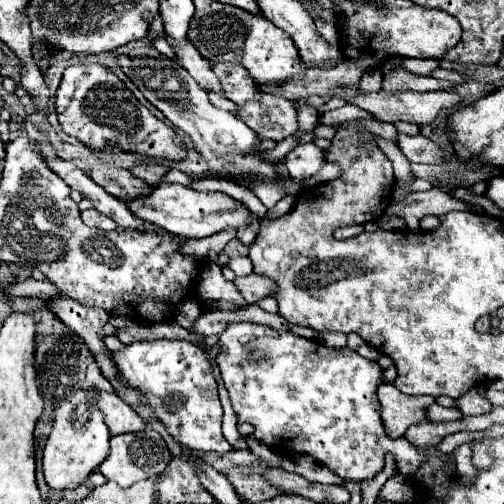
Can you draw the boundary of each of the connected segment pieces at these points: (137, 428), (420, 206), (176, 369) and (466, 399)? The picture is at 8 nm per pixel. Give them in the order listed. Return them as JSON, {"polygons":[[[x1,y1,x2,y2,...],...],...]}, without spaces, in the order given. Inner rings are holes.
{"polygons":[[[101,392,99,406,111,434,141,432,147,428,145,422,139,418,139,414,129,404,125,404,115,392]],[[431,188,427,192,413,192,409,194,403,202,391,204,387,208,387,212,393,216,403,216,407,222,407,230,417,232,420,230,420,220,427,214,435,214,435,216,443,216,447,212,453,210,465,210,465,212,473,212,473,208,463,202,457,200,453,196,449,196,447,192,443,192,441,188]],[[153,340,133,342,119,352,113,352,113,360,121,372,121,378,133,388,141,388,155,410,155,416,165,424,169,434,183,446,199,452,225,454,231,450,229,442,221,434,223,408,217,396,217,382,211,372,207,354,185,340]],[[475,388,475,390,469,390,467,394,463,394,457,400,457,406,459,406,461,414,465,414,465,416,481,416,481,414,489,414,489,410,491,410,491,404,487,402,485,392,481,388]]]}

